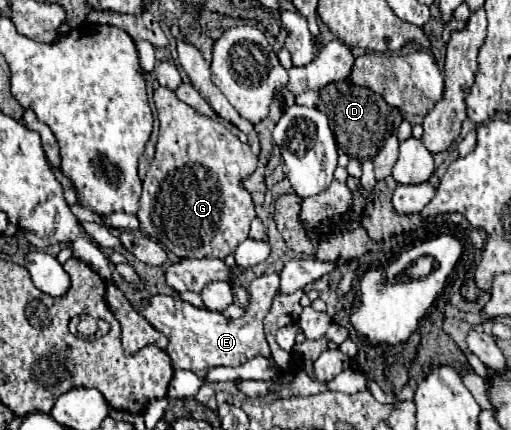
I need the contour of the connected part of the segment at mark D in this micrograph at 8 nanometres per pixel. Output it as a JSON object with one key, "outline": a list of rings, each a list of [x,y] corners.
{"outline":[[[350,80],[348,82],[334,82],[328,84],[324,88],[318,90],[320,92],[320,102],[318,102],[318,110],[324,112],[330,118],[330,126],[332,132],[336,136],[338,148],[342,152],[346,152],[350,158],[358,158],[358,160],[370,160],[378,154],[380,142],[384,144],[386,134],[390,132],[388,128],[388,120],[380,114],[380,106],[376,102],[376,96],[360,86],[354,86]]]}

